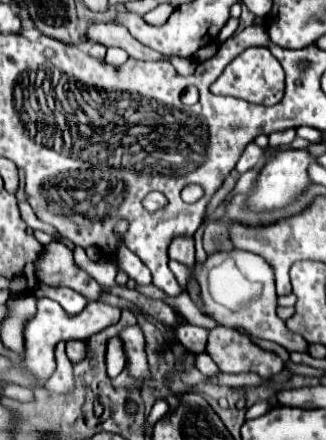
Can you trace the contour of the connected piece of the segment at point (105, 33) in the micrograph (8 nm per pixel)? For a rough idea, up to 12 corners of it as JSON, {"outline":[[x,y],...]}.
{"outline":[[89,24],[85,38],[123,48],[137,60],[163,60],[121,24]]}

